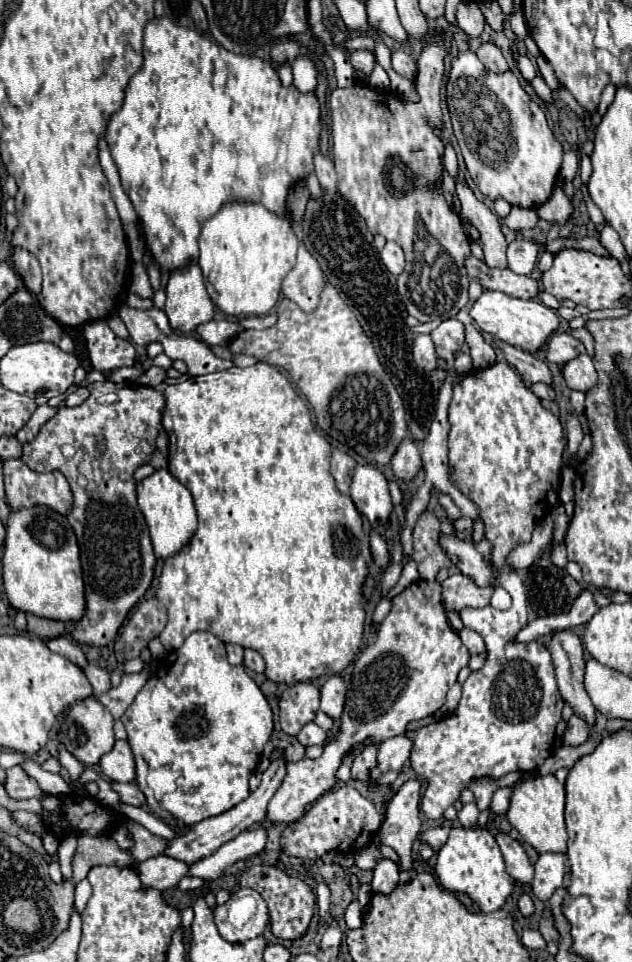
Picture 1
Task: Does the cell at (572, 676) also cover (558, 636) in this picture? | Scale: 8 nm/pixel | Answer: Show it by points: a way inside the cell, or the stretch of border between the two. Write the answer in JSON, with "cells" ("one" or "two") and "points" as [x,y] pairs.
{"cells":"one","points":[[575,674],[569,643]]}

